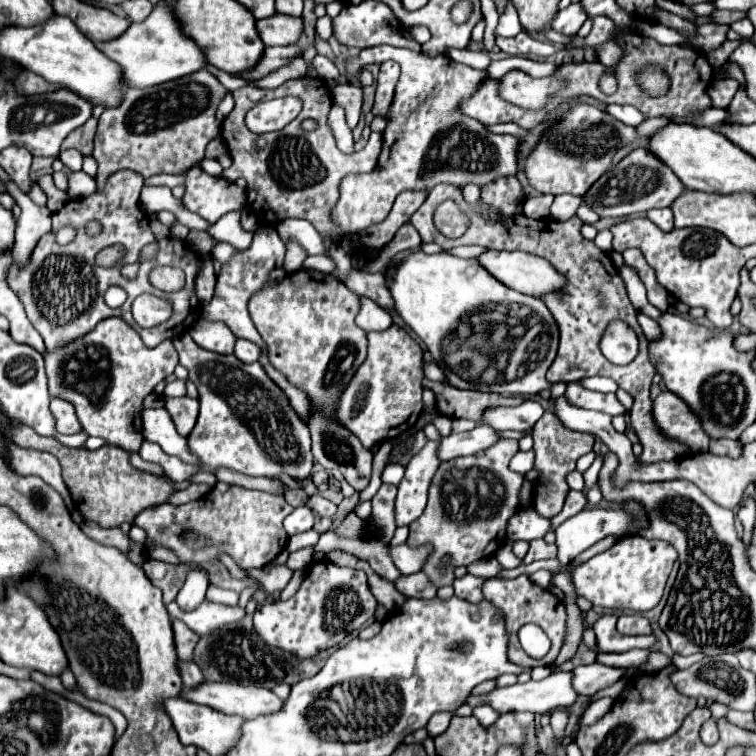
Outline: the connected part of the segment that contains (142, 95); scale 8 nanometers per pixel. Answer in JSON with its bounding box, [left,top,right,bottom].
[92,71,226,183]

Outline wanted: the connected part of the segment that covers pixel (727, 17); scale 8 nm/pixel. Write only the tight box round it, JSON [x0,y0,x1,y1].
[712,11,746,25]

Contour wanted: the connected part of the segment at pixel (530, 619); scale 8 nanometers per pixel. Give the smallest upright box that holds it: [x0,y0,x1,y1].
[482,575,566,667]

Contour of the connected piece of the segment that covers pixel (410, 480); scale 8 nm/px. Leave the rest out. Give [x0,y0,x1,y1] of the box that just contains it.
[396,441,438,525]

